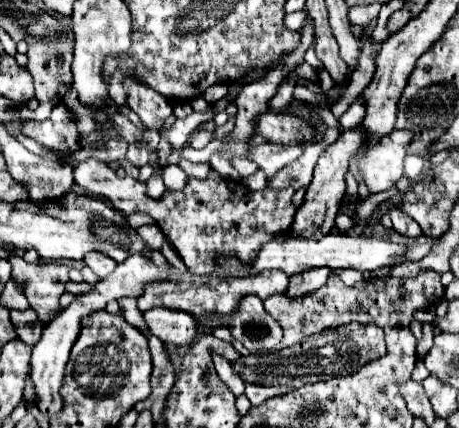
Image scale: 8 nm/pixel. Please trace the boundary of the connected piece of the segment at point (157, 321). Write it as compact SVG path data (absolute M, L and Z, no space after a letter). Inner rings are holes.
M153 307L149 311L143 311L143 319L149 333L167 345L191 345L197 337L195 319L185 311Z

